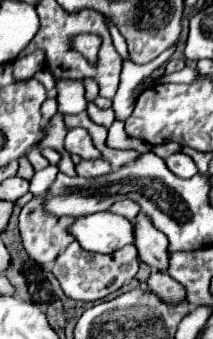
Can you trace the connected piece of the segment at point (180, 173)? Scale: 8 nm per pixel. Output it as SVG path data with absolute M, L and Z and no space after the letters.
M175 153L175 155L167 157L165 163L181 179L189 179L189 177L193 177L197 173L197 167L195 167L193 159L189 155L185 155L185 153Z

